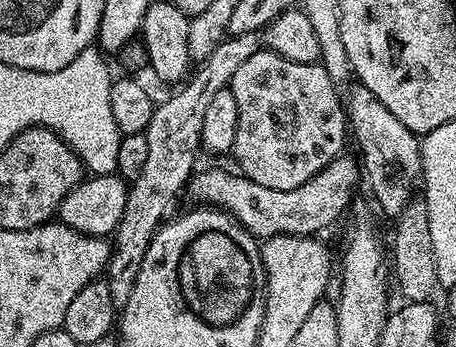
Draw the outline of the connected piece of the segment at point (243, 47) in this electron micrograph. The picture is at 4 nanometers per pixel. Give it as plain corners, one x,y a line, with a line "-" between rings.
258,31
228,36
213,49
213,53
200,62
200,67
180,86
171,97
156,106
153,117
144,131
149,144
149,153
145,157
145,165
137,178
130,180
125,201
125,213
121,213
121,221
113,232
111,260
107,263
105,282
109,285
109,293
113,293
116,308
123,308
133,293
133,285
137,285
137,273
141,261
161,224
168,218
171,206
179,194
191,182
196,170
195,158
201,155
201,126
205,121
206,110
213,101
213,96
227,87
237,68
242,62
253,57
262,50
263,37

